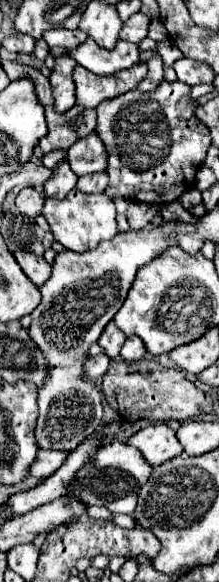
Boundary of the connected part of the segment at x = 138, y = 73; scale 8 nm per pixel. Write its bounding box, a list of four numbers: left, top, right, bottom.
[74,63,146,107]

